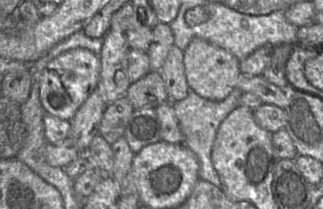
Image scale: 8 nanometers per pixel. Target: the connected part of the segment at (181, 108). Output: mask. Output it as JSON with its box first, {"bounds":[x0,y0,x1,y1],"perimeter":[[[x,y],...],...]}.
{"bounds":[173,89,244,187],"perimeter":[[[234,89],[224,100],[214,101],[201,97],[193,90],[189,90],[186,98],[173,102],[175,116],[184,136],[183,144],[196,156],[199,163],[199,178],[221,187],[221,180],[213,167],[211,151],[217,130],[221,122],[239,105],[244,93]]]}

